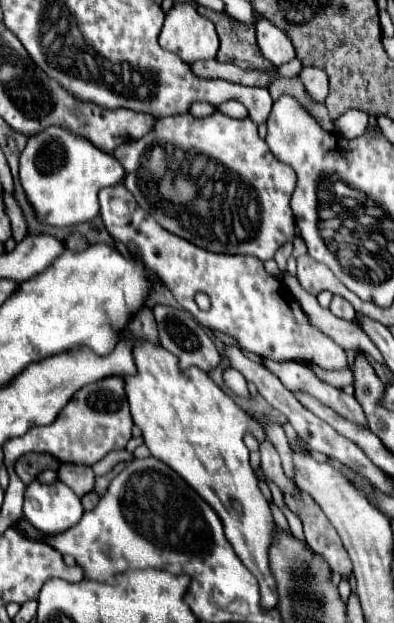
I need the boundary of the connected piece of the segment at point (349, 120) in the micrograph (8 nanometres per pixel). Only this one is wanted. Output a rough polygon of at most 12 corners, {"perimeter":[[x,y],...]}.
{"perimeter":[[348,110],[336,122],[344,138],[358,138],[368,128],[364,110]]}

